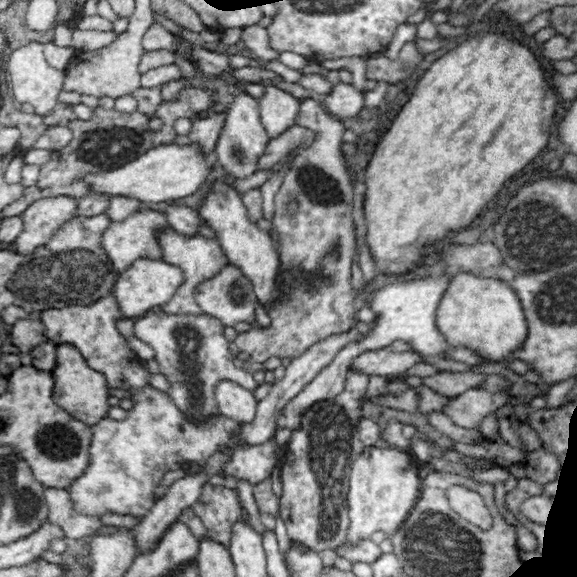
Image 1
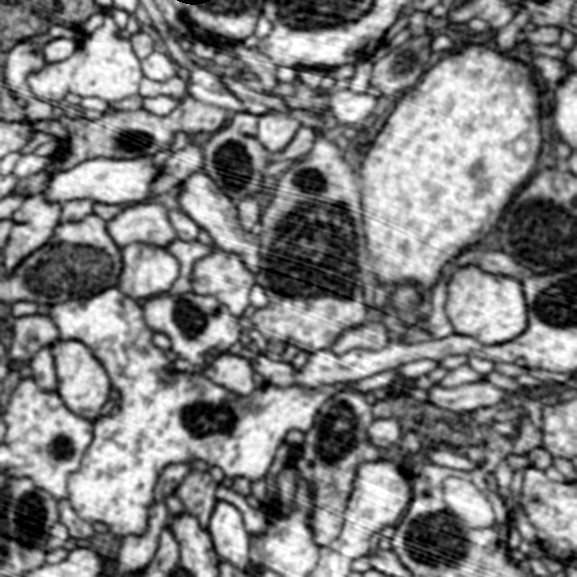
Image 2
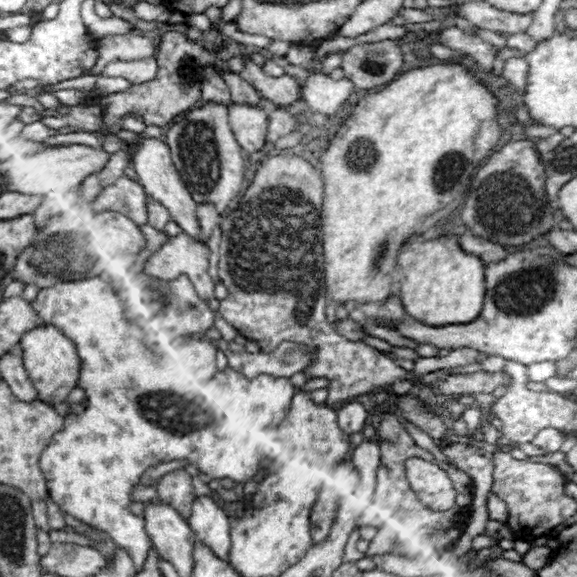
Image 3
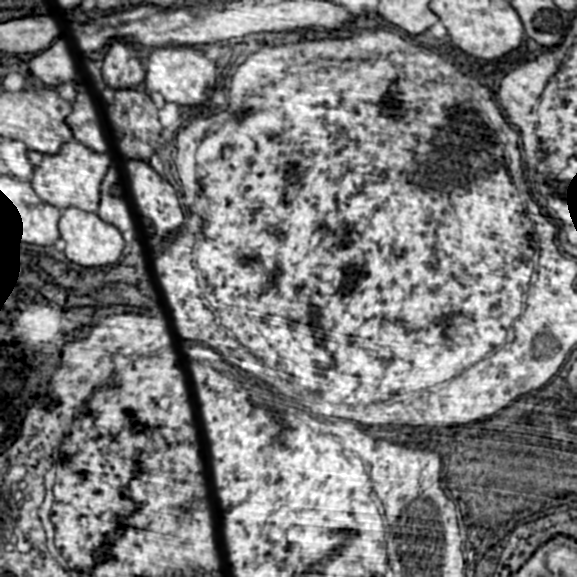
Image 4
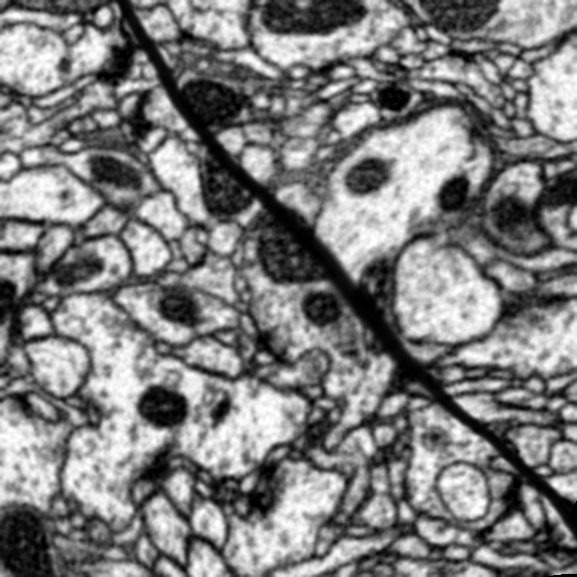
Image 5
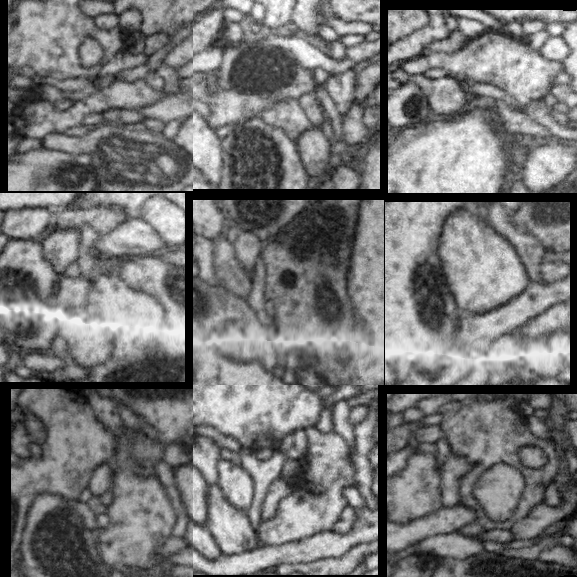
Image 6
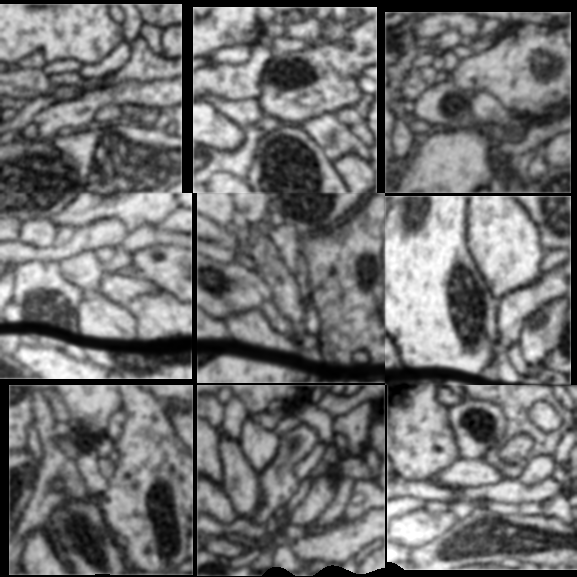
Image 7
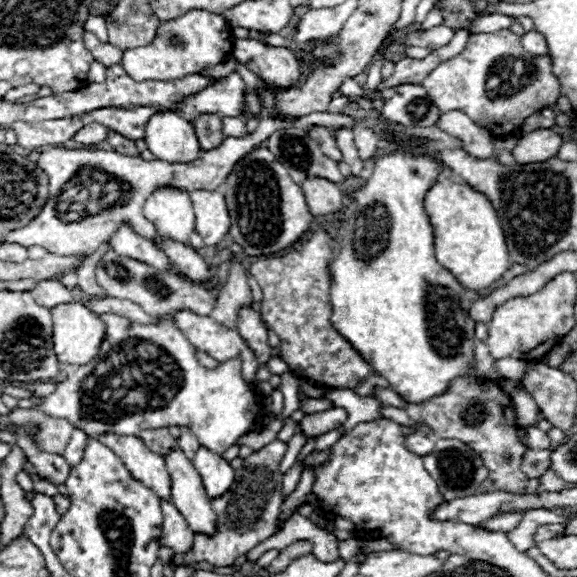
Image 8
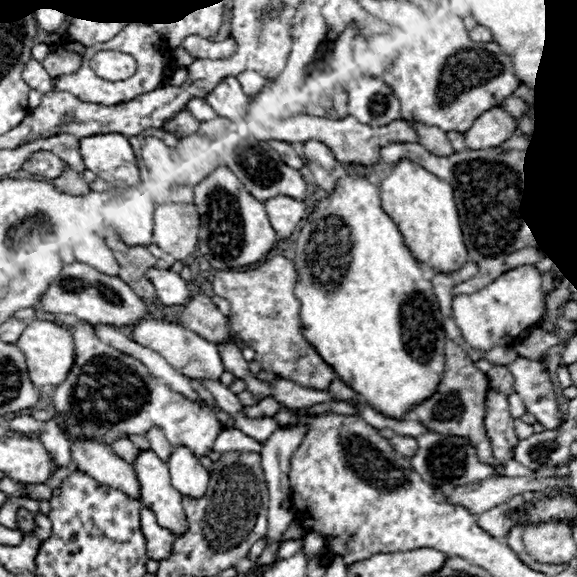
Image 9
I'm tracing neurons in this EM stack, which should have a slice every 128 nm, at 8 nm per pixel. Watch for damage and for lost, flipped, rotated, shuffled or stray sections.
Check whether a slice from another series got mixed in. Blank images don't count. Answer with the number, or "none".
4

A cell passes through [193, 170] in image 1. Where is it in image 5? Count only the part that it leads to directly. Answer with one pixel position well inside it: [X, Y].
[46, 195]

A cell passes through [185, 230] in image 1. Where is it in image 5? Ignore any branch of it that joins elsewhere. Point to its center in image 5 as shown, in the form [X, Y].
[194, 252]

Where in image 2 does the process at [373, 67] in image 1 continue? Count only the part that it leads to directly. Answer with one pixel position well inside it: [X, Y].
[404, 68]

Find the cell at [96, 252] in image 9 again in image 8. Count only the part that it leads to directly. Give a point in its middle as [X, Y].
[126, 242]

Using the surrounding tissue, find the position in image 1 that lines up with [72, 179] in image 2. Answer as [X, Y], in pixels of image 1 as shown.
[76, 186]

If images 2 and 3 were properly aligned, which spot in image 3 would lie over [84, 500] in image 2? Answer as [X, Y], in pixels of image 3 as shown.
[62, 495]

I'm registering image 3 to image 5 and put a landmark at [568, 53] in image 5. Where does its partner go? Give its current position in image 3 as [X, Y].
[563, 23]

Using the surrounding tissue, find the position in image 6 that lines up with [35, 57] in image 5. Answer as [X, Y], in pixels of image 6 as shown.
[57, 43]

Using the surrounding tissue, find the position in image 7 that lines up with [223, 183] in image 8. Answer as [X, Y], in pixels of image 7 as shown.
[257, 165]

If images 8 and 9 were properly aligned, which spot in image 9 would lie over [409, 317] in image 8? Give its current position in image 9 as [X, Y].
[376, 317]

